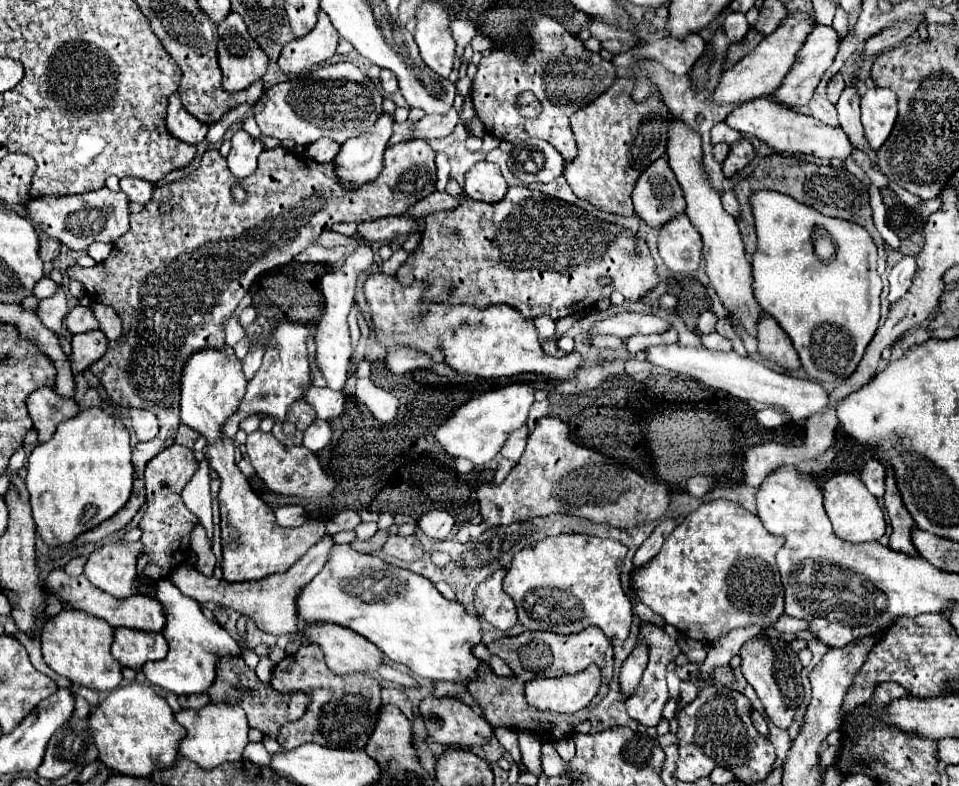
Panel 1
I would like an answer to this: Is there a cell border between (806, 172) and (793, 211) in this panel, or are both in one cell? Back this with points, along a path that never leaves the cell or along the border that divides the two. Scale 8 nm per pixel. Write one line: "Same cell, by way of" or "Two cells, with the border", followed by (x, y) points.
Two cells, with the border (759, 191), (761, 189), (768, 189), (787, 194), (794, 198), (794, 200), (806, 204), (806, 206), (811, 206), (826, 216), (833, 217)

